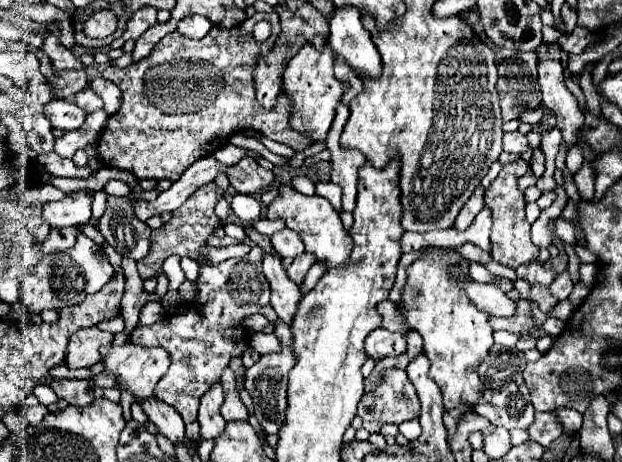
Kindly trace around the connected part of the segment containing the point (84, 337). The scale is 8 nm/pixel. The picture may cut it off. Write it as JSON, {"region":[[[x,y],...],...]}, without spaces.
{"region":[[[99,327],[79,329],[69,337],[65,363],[73,369],[91,367],[101,361],[99,349],[103,345],[111,345],[111,343],[113,343],[113,333],[109,333],[109,331],[103,331]]]}

